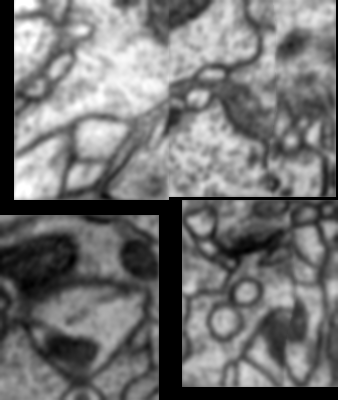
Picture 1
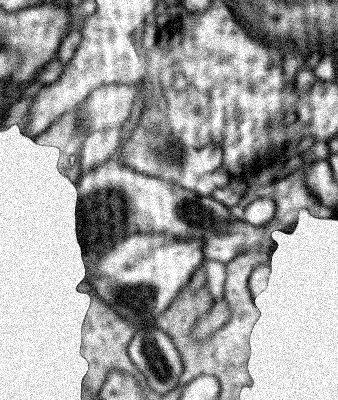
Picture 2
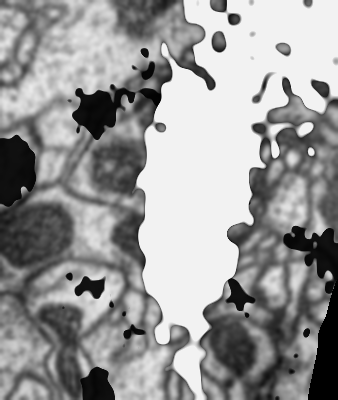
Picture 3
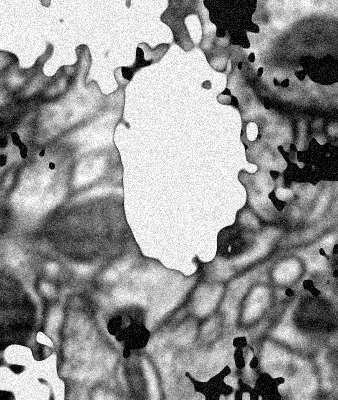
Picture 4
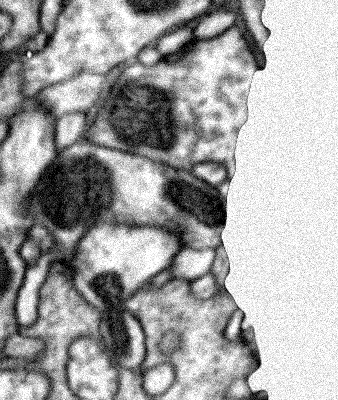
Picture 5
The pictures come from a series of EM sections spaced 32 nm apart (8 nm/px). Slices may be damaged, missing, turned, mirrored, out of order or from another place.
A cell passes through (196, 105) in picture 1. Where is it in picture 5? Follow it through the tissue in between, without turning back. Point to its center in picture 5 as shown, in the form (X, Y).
(220, 20)

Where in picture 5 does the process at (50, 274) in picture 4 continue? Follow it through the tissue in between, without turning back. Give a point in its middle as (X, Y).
(48, 243)

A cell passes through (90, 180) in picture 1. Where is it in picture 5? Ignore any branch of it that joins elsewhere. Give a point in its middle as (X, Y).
(68, 131)

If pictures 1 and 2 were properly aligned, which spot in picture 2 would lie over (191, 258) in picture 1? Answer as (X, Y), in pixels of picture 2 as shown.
(225, 227)

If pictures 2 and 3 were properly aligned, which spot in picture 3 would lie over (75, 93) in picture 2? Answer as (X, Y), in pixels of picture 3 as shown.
(33, 100)

